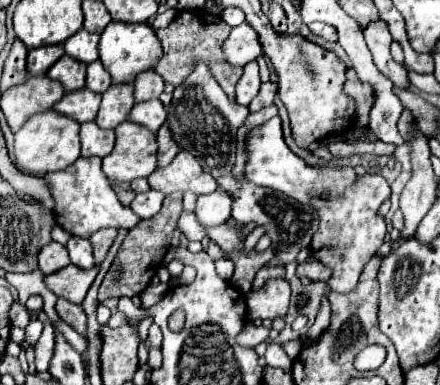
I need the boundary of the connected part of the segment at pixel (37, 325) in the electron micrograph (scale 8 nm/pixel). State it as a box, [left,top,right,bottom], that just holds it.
[21,319,44,349]

